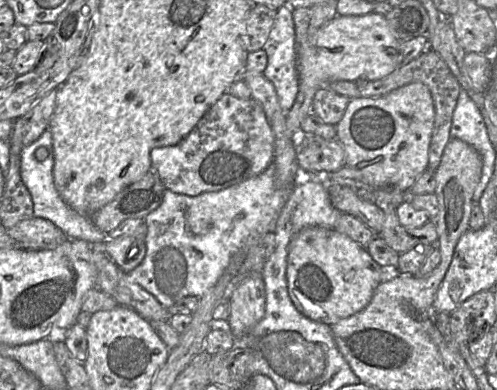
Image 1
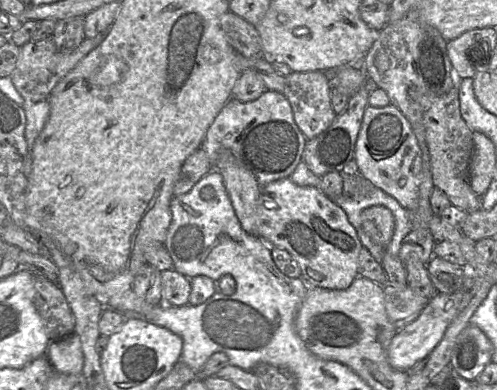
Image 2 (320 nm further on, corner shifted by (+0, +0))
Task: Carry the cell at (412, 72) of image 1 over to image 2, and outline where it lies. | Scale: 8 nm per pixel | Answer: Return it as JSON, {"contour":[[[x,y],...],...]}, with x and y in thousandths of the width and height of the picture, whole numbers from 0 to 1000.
{"contour":[[[839,221],[821,228],[823,249],[853,282],[851,315],[855,359],[865,400],[865,431],[873,474],[901,503],[909,526],[948,546],[968,533],[968,503],[948,482],[942,438],[952,395],[952,336],[928,297],[924,267],[924,226],[909,226],[897,244],[873,262],[843,233]]]}

